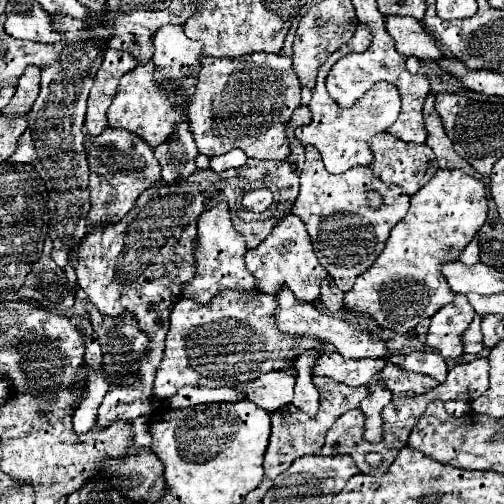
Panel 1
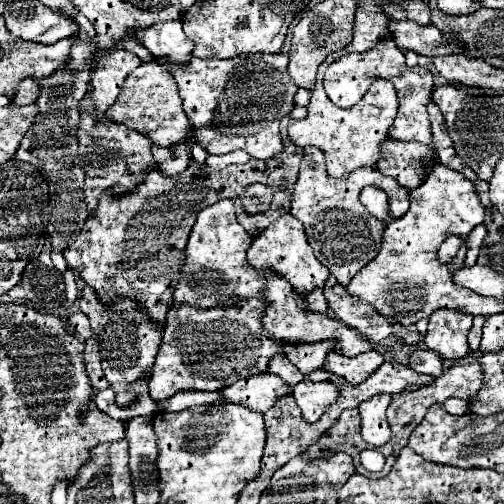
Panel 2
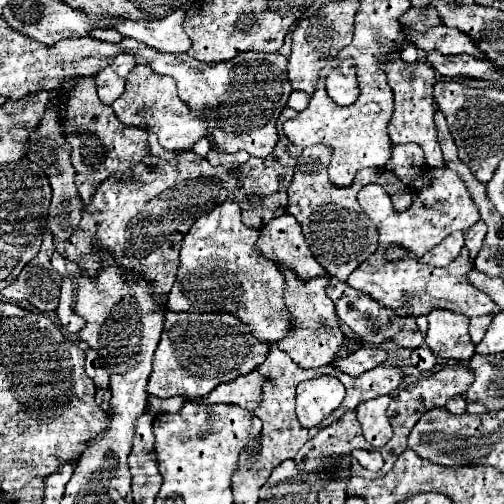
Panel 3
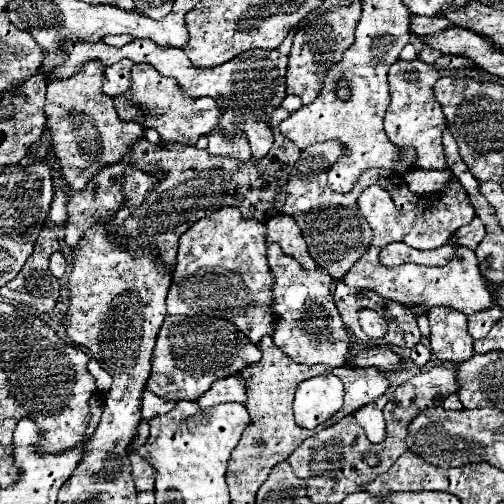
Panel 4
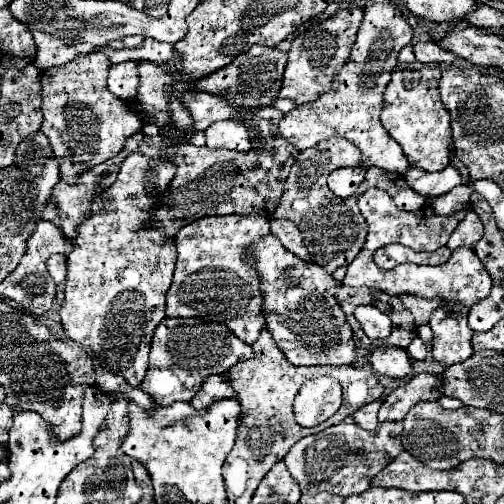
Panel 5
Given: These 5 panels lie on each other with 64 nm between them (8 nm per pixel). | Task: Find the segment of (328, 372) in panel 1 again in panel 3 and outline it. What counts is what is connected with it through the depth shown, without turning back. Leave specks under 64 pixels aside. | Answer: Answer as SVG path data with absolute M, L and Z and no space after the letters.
M360 348L354 354L336 356L336 360L332 360L332 366L348 376L360 376L360 374L368 372L370 368L384 364L386 358L388 358L388 354L380 348Z

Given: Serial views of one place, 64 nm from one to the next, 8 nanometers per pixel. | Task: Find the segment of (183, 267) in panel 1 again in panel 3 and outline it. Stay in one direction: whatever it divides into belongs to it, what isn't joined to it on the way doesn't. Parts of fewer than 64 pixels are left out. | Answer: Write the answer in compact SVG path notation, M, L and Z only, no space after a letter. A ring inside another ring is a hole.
M286 108L278 118L278 146L274 152L264 158L250 158L246 164L228 164L228 166L212 166L206 158L198 154L182 152L180 162L166 162L156 156L144 158L134 168L134 180L112 176L104 180L92 202L84 206L82 222L78 230L72 234L70 242L64 242L64 256L78 264L78 268L96 278L102 264L102 252L110 252L116 264L122 268L124 276L138 276L152 282L152 298L156 304L166 308L168 292L176 280L180 246L192 224L208 212L208 208L216 208L226 198L236 200L242 210L242 220L250 228L264 228L268 220L286 212L288 206L288 188L296 170L296 162L300 158L302 148L296 148L282 132L282 124L288 118L298 116L296 110ZM260 192L262 206L254 206L248 196Z

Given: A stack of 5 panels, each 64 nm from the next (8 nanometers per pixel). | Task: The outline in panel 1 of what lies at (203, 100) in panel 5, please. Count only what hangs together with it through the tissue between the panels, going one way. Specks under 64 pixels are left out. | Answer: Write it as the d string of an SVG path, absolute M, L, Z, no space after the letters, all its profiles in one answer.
M150 62L136 66L120 78L120 88L108 108L108 126L128 130L146 140L150 148L156 148L174 132L176 116L176 108L170 104L168 96L154 84L154 64Z

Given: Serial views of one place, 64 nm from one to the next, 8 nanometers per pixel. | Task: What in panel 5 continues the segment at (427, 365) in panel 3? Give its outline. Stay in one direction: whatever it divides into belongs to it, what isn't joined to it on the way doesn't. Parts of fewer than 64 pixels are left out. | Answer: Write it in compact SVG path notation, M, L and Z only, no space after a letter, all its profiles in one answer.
M420 338L412 340L412 344L406 348L406 352L408 352L408 356L410 356L410 358L414 358L414 360L424 360L424 358L428 356L426 344L424 344Z

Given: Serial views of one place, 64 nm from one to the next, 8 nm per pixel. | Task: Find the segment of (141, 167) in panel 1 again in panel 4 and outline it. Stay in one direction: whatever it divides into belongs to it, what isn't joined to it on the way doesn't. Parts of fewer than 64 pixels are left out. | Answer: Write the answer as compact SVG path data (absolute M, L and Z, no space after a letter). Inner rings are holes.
M96 60L92 62L86 62L84 68L68 78L68 80L52 80L48 82L48 94L46 94L46 132L48 136L52 138L52 142L56 144L56 154L62 162L64 168L70 170L70 180L68 184L72 186L74 192L82 192L88 184L88 180L100 172L100 168L104 166L110 166L110 164L118 164L126 152L130 150L130 146L138 140L138 138L144 138L144 128L140 128L140 124L136 122L124 122L118 118L116 114L116 108L114 108L114 98L110 96L104 96L102 94L102 80L104 80L104 66ZM90 168L90 176L80 176L84 170Z

